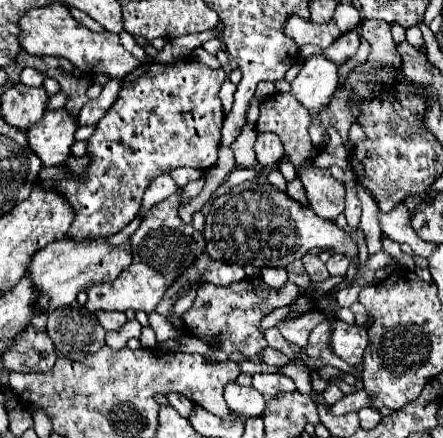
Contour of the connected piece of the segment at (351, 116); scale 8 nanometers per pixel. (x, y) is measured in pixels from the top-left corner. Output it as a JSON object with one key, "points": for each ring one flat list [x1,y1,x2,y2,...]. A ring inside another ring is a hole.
{"points":[[364,20,360,28,362,28,362,32,360,32,362,38,370,44,370,54,368,54,368,60,364,62,364,72,362,70,360,72,352,70,344,78,344,82,336,90,336,94,332,96,330,104,318,112,320,124,324,128,328,128,332,124,344,140,348,140,348,130,350,130,352,122,358,120,358,116,360,116,360,102,372,100,382,92,396,96,396,78,402,76,402,58,396,52,396,42,392,40,390,24,386,24,382,20]]}

